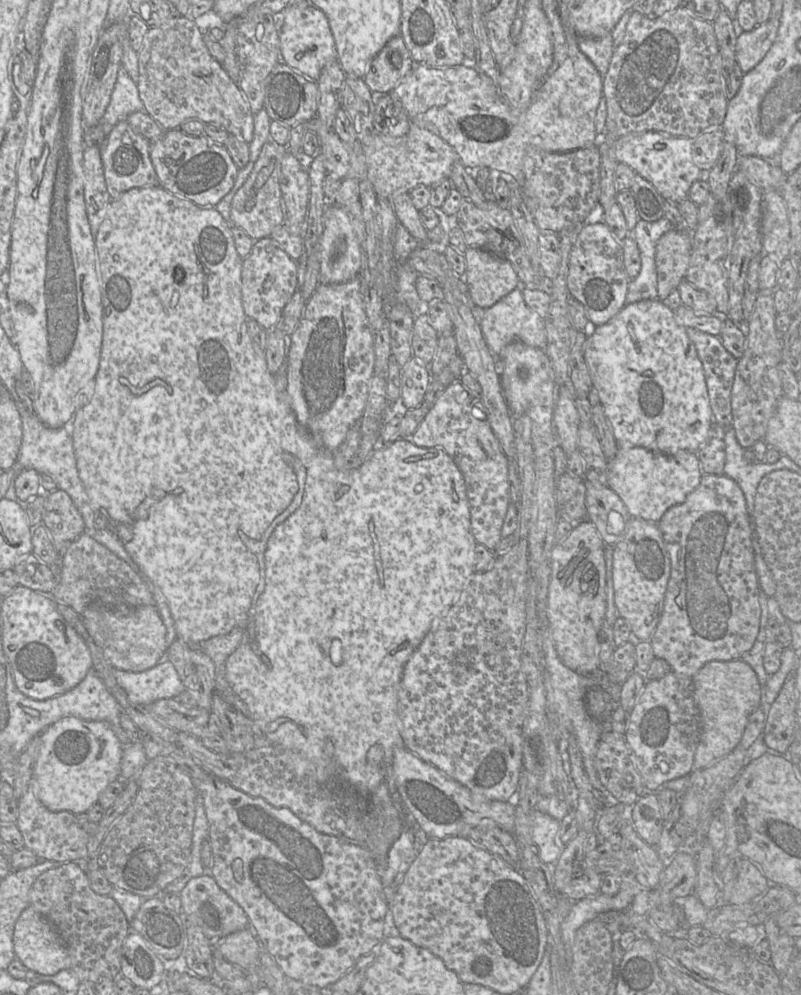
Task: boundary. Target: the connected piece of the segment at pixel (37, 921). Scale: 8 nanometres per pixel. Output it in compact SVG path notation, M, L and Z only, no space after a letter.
M33 906L24 909L16 921L13 947L16 959L30 971L40 975L54 975L70 968L71 959L62 937L54 925Z

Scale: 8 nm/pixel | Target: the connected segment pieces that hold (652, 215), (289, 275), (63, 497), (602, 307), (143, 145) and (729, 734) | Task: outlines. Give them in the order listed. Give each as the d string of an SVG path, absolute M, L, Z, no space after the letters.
M636 173L629 191L635 200L639 219L653 222L664 217L665 199L645 178Z
M271 237L254 241L250 254L242 262L241 294L247 318L254 319L267 331L271 330L297 290L297 283L297 261L282 250Z
M60 489L46 493L42 524L47 528L60 557L85 529L84 520L70 496Z
M591 219L583 224L572 246L569 255L567 288L569 295L580 302L592 327L608 322L626 304L626 295L630 278L626 273L623 261L623 248L608 226L600 219Z
M127 121L117 123L100 143L106 187L111 199L137 187L160 186L150 159L151 141L137 133Z
M742 659L707 662L692 677L692 684L700 723L693 770L701 770L739 745L749 716L761 706L763 691L756 673Z

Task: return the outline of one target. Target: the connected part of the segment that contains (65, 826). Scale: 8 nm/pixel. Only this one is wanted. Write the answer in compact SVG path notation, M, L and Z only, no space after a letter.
M31 783L19 801L16 826L23 837L24 847L40 860L68 863L83 862L87 859L90 836L76 823L75 815L68 811L48 810L36 797Z

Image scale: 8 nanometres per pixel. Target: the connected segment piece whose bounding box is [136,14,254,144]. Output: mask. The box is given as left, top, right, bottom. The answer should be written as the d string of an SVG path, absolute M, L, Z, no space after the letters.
M176 14L170 21L163 23L160 26L149 27L148 31L144 35L141 48L137 52L137 55L139 75L136 85L138 88L139 97L144 104L146 113L149 114L161 126L163 130L166 131L171 129L178 129L183 122L187 120L197 119L203 123L216 124L226 130L229 134L235 135L247 144L251 142L253 138L254 119L250 106L243 93L241 92L238 83L234 82L229 77L222 65L216 61L209 53L203 41L203 32L196 25L195 19L190 19L185 16Z

